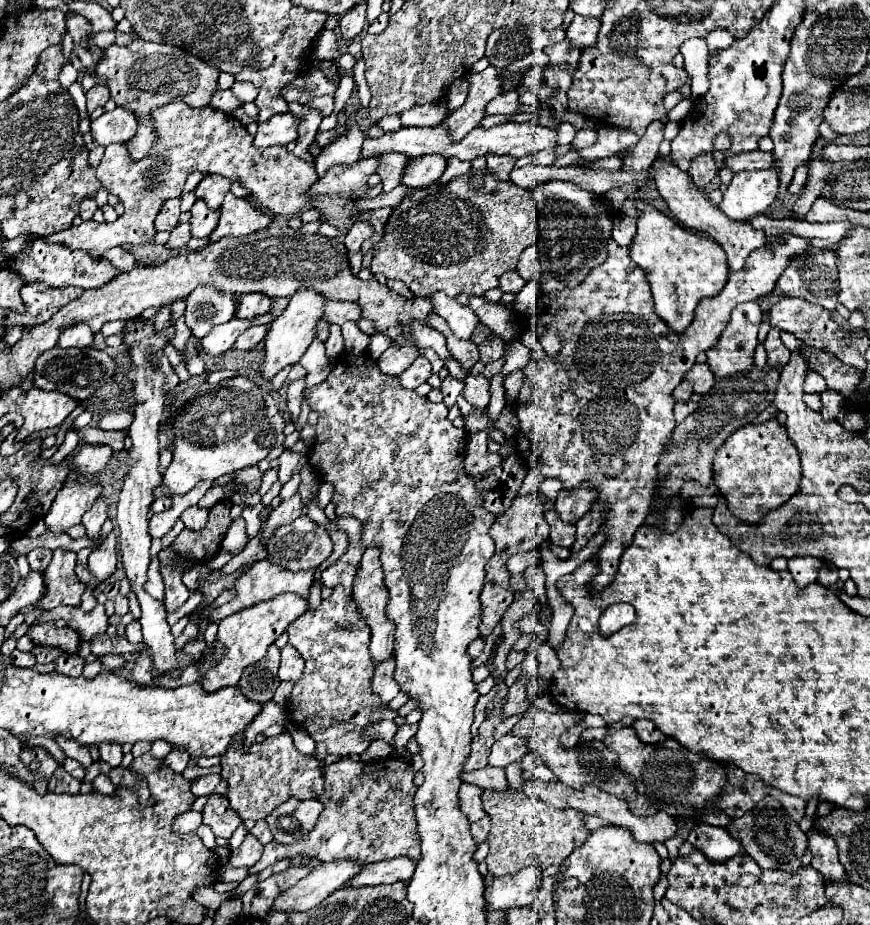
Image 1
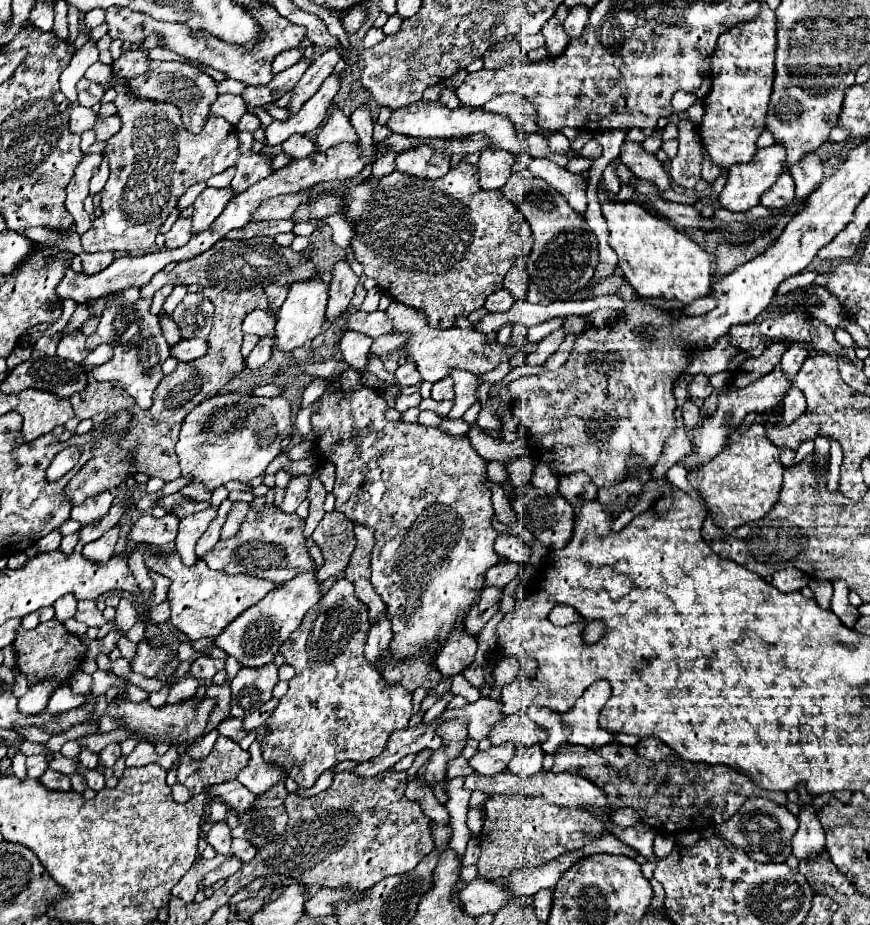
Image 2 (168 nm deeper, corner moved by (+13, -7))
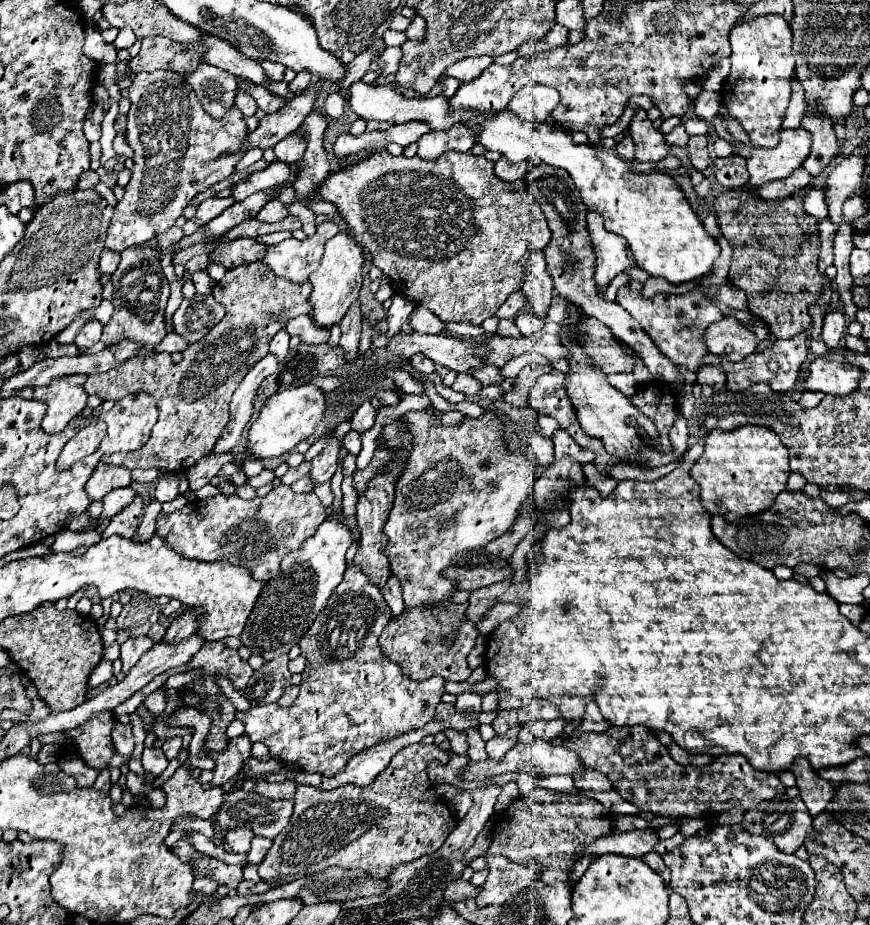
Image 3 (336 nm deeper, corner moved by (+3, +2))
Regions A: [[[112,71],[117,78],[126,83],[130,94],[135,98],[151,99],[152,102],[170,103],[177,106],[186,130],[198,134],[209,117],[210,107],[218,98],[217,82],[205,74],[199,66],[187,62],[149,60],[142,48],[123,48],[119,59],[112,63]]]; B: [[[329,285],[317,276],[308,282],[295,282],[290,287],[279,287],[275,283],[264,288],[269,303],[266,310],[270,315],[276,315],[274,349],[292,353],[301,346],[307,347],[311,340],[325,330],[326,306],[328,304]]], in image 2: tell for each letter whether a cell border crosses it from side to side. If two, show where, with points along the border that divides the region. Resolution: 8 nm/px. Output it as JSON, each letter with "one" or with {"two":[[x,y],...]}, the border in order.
{"A":{"two":[[149,60],[144,72],[138,76],[124,77],[121,80]]},"B":{"two":[[288,287],[285,299],[276,314]]}}

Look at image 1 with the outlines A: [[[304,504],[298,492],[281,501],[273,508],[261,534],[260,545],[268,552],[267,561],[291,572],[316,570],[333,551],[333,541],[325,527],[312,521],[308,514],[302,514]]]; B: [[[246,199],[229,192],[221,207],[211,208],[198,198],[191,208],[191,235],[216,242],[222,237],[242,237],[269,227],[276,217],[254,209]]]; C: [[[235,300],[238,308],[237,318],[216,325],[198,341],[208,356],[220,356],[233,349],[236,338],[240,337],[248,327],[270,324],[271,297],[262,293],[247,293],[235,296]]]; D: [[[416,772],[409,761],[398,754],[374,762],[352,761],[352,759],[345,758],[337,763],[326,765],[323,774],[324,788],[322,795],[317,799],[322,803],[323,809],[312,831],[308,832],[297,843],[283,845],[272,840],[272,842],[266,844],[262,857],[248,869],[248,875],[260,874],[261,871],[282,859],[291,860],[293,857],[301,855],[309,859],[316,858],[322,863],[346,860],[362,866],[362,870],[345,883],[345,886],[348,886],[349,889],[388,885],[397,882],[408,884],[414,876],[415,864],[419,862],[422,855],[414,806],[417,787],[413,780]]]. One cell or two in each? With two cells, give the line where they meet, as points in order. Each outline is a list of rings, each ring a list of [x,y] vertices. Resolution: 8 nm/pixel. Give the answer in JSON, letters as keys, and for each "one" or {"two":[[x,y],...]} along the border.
{"A":{"two":[[303,514],[292,522],[281,524],[262,545]]},"B":{"two":[[219,208],[220,214],[217,224],[209,236]]},"C":{"two":[[270,312],[268,311],[248,319],[237,318]]},"D":{"two":[[414,864],[408,857],[395,857],[362,866]]}}

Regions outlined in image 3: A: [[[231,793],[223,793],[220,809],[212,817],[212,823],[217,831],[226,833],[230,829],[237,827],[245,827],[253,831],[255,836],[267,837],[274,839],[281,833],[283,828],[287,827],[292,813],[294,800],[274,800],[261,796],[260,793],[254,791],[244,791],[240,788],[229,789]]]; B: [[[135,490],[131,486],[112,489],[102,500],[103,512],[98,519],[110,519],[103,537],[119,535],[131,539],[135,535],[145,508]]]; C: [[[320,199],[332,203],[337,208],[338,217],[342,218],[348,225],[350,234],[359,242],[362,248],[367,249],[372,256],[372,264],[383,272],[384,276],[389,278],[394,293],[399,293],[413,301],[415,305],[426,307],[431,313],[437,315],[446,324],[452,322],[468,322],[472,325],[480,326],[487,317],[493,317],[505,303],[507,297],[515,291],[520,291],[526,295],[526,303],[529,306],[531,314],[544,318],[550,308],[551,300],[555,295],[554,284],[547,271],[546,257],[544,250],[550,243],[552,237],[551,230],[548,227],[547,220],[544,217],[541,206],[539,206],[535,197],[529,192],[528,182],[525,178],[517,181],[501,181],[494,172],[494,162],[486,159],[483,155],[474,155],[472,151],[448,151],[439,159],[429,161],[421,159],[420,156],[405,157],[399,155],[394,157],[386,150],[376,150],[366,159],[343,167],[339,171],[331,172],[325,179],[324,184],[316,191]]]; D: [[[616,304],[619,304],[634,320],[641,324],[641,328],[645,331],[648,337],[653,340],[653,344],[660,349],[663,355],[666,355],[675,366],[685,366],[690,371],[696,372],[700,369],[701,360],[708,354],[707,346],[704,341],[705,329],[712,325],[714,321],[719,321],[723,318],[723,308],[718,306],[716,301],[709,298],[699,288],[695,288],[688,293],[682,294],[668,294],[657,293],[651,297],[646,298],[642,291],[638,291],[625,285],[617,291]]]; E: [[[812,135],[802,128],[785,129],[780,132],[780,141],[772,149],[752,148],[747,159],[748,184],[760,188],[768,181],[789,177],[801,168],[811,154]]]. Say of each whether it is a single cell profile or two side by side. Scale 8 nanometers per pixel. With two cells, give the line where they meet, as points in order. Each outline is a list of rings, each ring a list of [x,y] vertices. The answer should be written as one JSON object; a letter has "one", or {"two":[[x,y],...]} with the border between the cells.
{"A":"one","B":{"two":[[137,496],[130,504],[110,519]]},"C":{"two":[[543,250],[535,249],[527,256],[523,266],[522,289]]},"D":"one","E":"one"}

